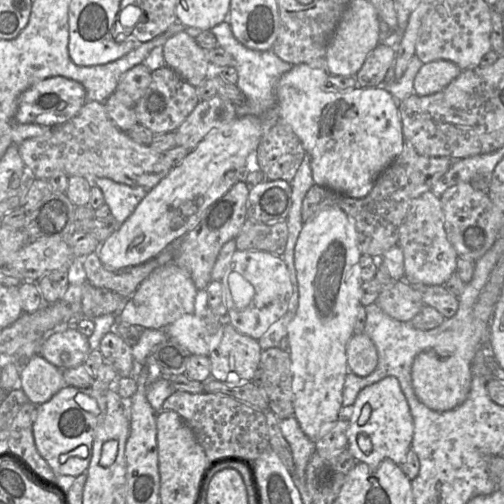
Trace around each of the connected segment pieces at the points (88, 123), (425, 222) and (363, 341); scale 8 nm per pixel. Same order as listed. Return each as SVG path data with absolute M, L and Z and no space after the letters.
M90 101L84 103L79 112L67 122L51 127L49 132L26 139L18 145L20 156L29 172L36 179L48 180L54 174L82 176L86 179L108 178L114 182L136 188L151 190L173 168L163 153L153 151L149 146L140 145L121 131L108 117L104 103Z
M431 190L410 205L399 230L398 245L404 255L405 281L410 285L444 285L456 273L458 255L447 238L441 200Z
M354 334L346 346L348 370L359 377L370 375L378 364L377 349L365 334Z

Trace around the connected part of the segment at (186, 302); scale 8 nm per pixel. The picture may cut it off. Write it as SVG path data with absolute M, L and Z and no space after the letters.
M170 262L153 270L143 280L130 298L125 301L122 310L115 315L115 321L147 329L165 329L172 322L194 312L194 301L198 289L189 273Z

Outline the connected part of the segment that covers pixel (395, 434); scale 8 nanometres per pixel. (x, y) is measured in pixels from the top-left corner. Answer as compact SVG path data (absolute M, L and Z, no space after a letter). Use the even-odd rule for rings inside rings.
M385 377L359 392L353 404L353 412L347 428L347 447L357 462L366 463L372 470L376 470L383 460L391 460L400 466L411 449L413 434L413 417L396 377ZM366 404L371 407L371 414L367 422L360 426L358 418Z

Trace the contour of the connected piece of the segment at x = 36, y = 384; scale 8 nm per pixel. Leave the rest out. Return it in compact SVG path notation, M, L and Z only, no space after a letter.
M40 354L33 356L21 367L20 384L29 402L34 405L49 401L62 388L68 386L62 370Z

